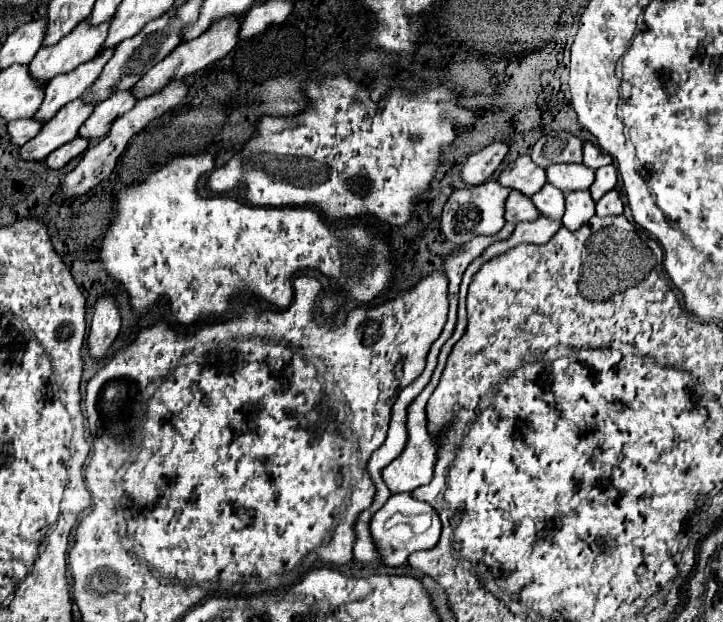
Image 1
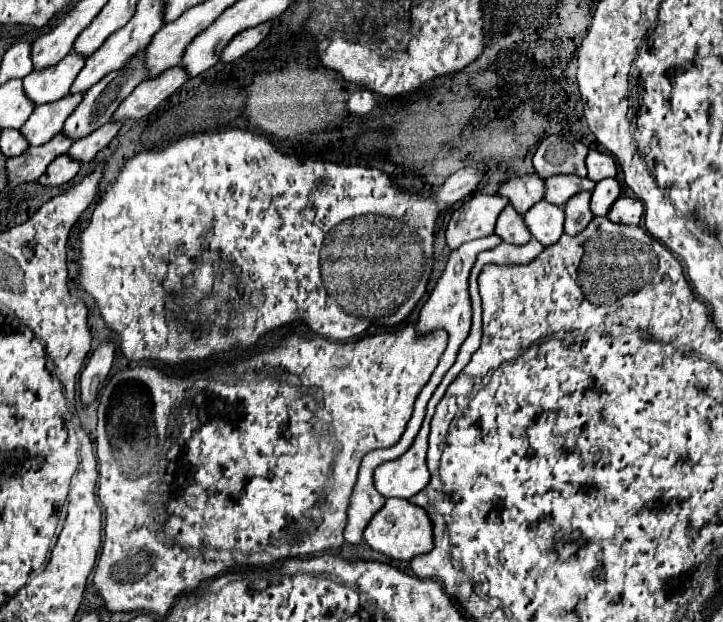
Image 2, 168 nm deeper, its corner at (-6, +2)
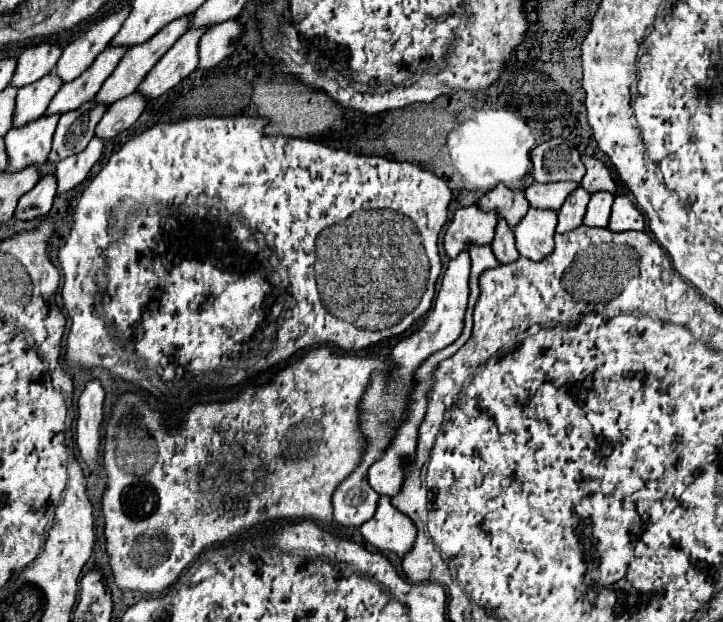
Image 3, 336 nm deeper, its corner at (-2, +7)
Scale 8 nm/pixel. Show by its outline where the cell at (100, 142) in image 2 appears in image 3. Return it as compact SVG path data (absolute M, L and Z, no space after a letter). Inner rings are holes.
M93 137L81 153L75 153L75 155L59 161L55 165L57 191L63 193L63 191L69 191L75 185L79 185L87 177L91 167L97 163L97 159L101 157L101 151L103 151L103 139Z

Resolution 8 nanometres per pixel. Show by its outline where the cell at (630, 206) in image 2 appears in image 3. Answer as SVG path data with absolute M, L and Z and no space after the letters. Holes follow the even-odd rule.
M615 197L615 205L609 219L609 229L613 231L643 231L645 219L629 197Z

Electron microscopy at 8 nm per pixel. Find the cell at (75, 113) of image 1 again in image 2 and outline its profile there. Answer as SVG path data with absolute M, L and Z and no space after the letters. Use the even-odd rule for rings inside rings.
M57 134L53 142L47 142L39 148L27 148L21 156L7 160L7 186L15 190L19 184L35 182L41 174L45 174L47 166L61 154L69 150L73 142L63 134Z

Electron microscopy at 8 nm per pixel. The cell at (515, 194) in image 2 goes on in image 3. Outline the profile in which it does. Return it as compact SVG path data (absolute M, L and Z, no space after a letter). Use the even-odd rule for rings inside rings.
M497 185L489 193L485 193L479 199L477 205L481 209L485 209L485 211L495 209L499 213L499 217L507 219L507 223L511 227L515 227L521 221L521 217L527 213L527 209L529 209L529 203L525 201L525 193L509 189L505 185Z

